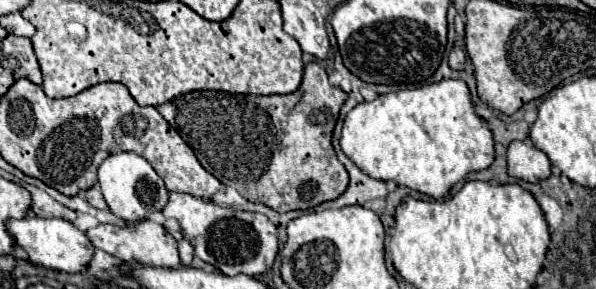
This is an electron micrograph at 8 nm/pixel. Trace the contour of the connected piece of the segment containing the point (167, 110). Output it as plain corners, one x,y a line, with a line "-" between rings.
176,98
170,100
168,104
158,104
156,110
164,116
164,120
176,130
176,108
180,108
180,104
176,104

